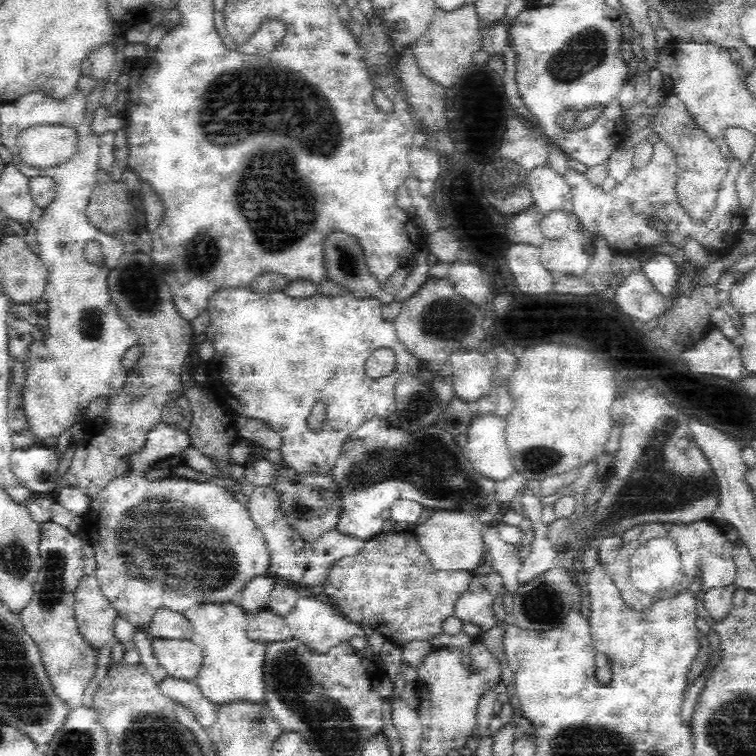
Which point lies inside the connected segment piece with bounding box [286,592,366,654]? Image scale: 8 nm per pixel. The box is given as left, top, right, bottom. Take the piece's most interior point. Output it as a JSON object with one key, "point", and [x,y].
{"point":[311,621]}

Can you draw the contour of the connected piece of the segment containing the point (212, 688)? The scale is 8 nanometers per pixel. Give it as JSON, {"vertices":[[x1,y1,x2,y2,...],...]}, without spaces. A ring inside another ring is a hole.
{"vertices":[[194,606,186,610,184,618,190,622,194,634,192,642,204,652,204,666,194,680,194,686,202,690,208,702,214,706,216,714,236,702,256,704,268,710,266,700,266,644,252,642,246,636,246,620,248,616,238,606]]}

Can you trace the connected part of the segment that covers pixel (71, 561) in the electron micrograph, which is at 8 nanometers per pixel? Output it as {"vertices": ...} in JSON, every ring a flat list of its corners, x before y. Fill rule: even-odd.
{"vertices":[[48,520,40,522,40,572,34,584,34,598,30,606,22,610,22,624,26,632,34,638,42,652,42,662,48,670,48,676,54,684,58,696,74,708,84,706,84,690,90,686,96,674,96,660,98,652,92,652,78,634,78,626,74,622,76,614,76,594,78,586,82,584,84,574,84,554,82,546,86,542,84,534,72,534,68,528]]}

